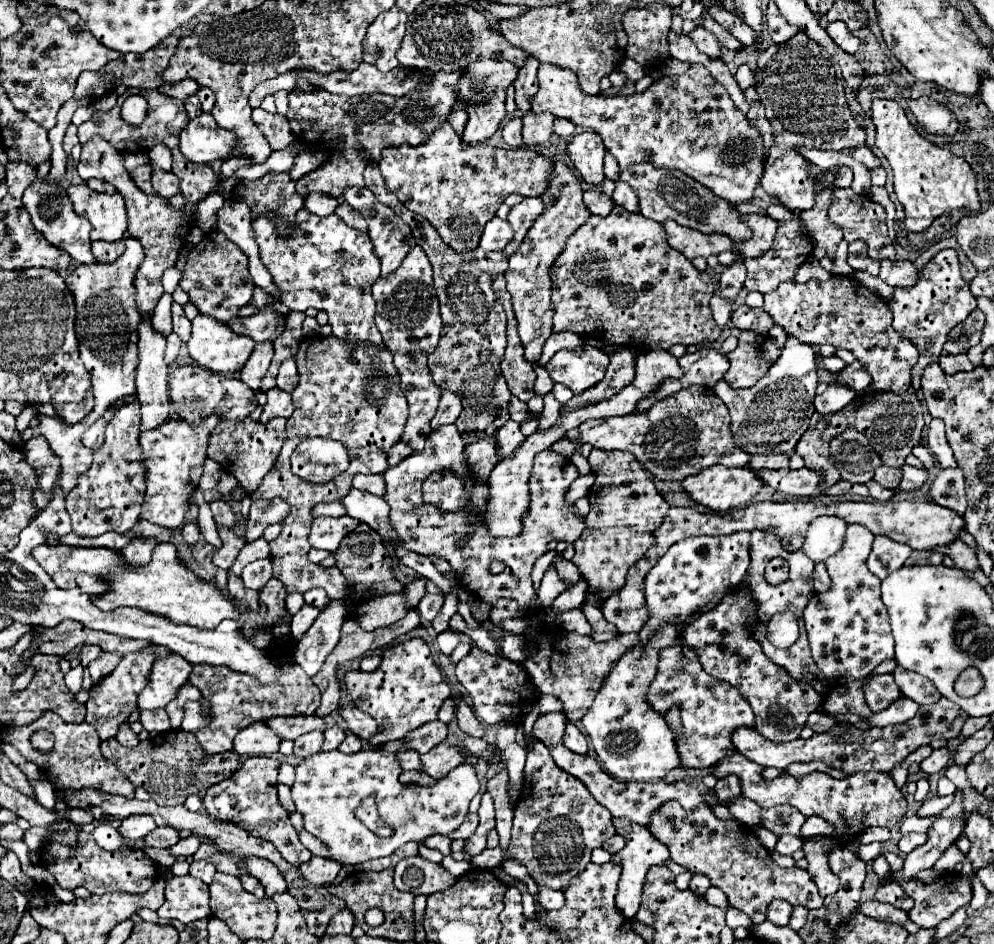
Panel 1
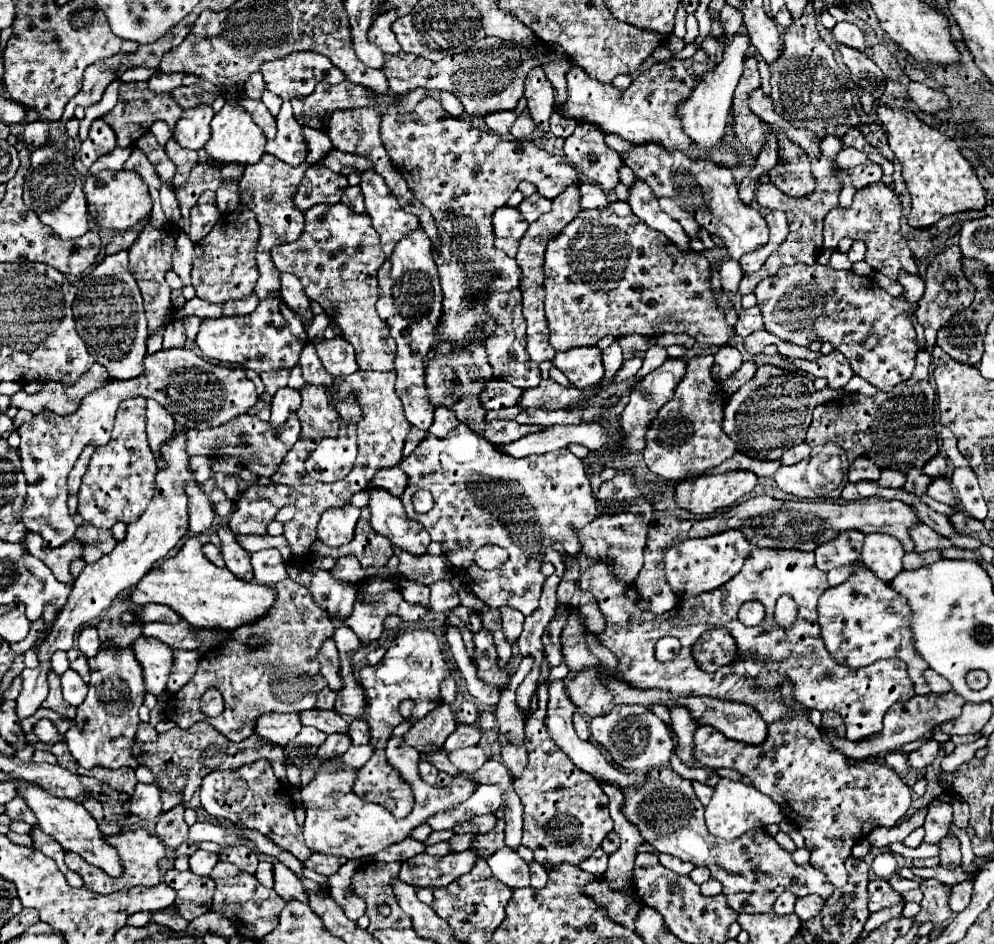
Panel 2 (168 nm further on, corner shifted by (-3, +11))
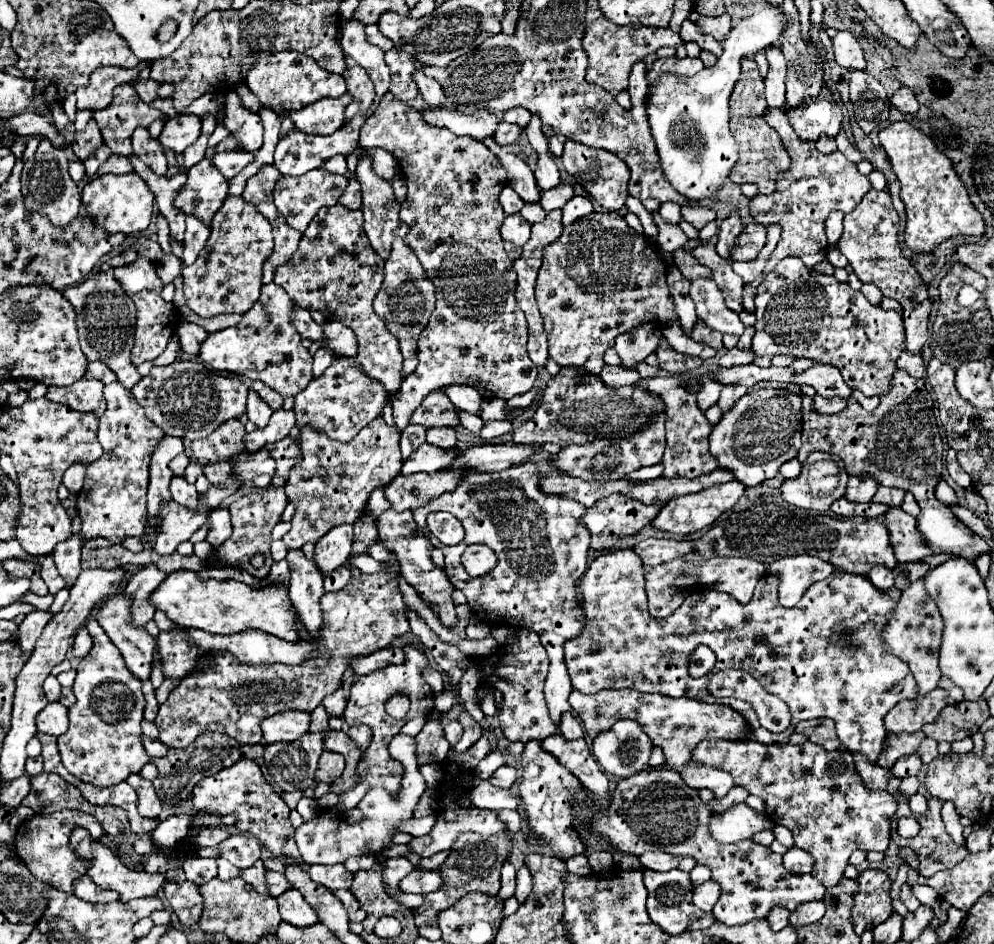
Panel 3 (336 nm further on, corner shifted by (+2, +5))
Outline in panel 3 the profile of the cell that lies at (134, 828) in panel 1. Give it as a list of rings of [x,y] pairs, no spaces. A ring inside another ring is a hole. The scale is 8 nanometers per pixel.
[[[129,775],[127,783],[131,787],[135,787],[137,795],[139,795],[139,801],[137,801],[137,809],[139,809],[139,815],[141,817],[157,817],[161,813],[161,801],[157,799],[155,791],[153,791],[153,785],[145,779],[141,779],[139,775]]]

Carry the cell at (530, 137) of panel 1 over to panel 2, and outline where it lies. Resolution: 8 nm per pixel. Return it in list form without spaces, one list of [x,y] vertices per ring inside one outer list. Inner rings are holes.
[[[524,109],[524,111],[518,115],[518,119],[514,121],[514,125],[510,127],[510,135],[512,135],[514,139],[522,139],[522,137],[528,137],[534,129],[536,129],[536,125],[534,125],[528,109]]]

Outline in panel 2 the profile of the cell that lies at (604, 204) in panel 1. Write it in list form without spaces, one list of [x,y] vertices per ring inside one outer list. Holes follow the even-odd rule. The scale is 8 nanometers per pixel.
[[[580,185],[580,209],[602,209],[608,203],[600,185]]]

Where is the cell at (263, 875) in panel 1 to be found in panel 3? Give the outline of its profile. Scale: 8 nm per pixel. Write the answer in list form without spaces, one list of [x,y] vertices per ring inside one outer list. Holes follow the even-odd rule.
[[[287,889],[283,895],[277,897],[277,903],[283,921],[297,927],[307,927],[317,923],[317,913],[309,907],[309,903],[301,899],[301,893],[297,889]]]

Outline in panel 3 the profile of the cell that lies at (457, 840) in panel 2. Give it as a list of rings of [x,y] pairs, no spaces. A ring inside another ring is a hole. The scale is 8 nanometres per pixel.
[[[439,851],[439,853],[435,853],[433,857],[423,859],[419,867],[423,867],[423,869],[439,869],[439,867],[445,863],[445,859],[447,859],[447,851]]]

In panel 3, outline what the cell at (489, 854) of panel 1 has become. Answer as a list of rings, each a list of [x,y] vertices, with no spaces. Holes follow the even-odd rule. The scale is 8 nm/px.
[[[413,869],[405,879],[401,879],[399,889],[403,893],[419,893],[427,895],[431,891],[437,891],[437,887],[443,885],[441,871],[425,871],[425,869]]]

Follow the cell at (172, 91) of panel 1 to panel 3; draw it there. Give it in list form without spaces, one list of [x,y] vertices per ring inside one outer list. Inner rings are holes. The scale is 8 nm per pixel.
[[[137,79],[137,81],[133,81],[133,85],[135,85],[135,89],[137,89],[137,95],[139,95],[145,103],[151,103],[151,101],[157,97],[157,91],[159,91],[159,87],[161,87],[161,83],[159,83],[159,81],[153,81],[153,79],[147,79],[147,81]]]

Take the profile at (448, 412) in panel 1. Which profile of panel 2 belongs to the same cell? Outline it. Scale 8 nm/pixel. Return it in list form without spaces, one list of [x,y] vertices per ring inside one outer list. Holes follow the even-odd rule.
[[[438,407],[438,409],[434,411],[434,423],[432,423],[432,427],[428,429],[428,433],[434,435],[434,437],[438,437],[438,439],[442,439],[442,437],[446,437],[452,429],[456,429],[458,425],[460,425],[460,421],[454,417],[454,411],[450,411],[450,409],[446,409],[446,407]]]

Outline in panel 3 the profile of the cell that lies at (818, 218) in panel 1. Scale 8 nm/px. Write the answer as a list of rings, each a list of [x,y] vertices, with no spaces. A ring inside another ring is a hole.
[[[743,59],[741,61],[741,77],[735,83],[735,89],[731,95],[731,113],[733,113],[731,115],[731,133],[733,133],[735,141],[739,143],[739,159],[733,165],[729,179],[733,183],[757,183],[759,193],[769,195],[775,191],[777,175],[789,171],[791,159],[787,155],[777,131],[761,119],[761,111],[765,111],[765,107],[767,107],[767,103],[765,103],[763,79],[757,71],[757,65],[751,59]]]

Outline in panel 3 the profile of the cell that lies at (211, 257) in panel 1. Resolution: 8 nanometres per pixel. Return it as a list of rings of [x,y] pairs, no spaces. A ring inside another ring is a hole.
[[[227,197],[211,221],[211,235],[197,261],[183,267],[183,289],[187,305],[201,317],[219,313],[245,313],[259,299],[261,267],[273,251],[269,221],[241,197]]]

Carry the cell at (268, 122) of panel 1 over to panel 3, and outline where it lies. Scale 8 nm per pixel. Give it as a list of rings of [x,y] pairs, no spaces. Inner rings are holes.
[[[237,91],[225,93],[223,123],[241,139],[243,151],[257,151],[263,145],[263,123],[257,113],[243,107]]]

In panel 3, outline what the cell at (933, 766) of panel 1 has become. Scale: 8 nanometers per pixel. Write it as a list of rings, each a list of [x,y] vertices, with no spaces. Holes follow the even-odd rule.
[[[913,753],[913,755],[905,755],[905,757],[897,759],[897,763],[891,769],[891,773],[895,777],[911,777],[911,775],[919,775],[921,769],[923,769],[921,757],[917,753]]]

